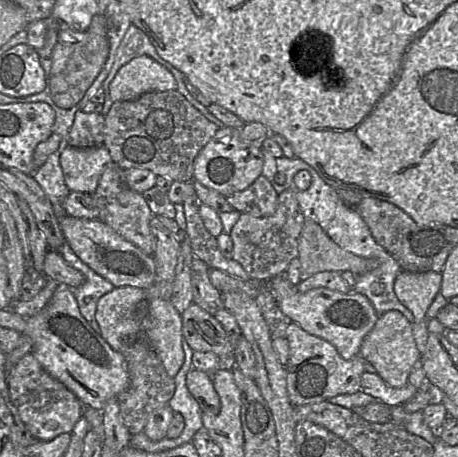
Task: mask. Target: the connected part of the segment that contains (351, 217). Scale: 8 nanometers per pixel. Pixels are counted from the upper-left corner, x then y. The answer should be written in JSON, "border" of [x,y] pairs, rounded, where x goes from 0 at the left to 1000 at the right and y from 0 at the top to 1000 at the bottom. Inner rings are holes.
{"border":[[[686,368],[672,370],[672,376],[679,381],[679,405],[668,416],[646,418],[646,433],[666,479],[692,486],[714,514],[751,547],[779,560],[828,567],[828,582],[821,589],[777,606],[771,639],[797,646],[828,689],[849,678],[869,678],[902,709],[906,705],[902,685],[869,656],[860,639],[862,608],[880,593],[876,582],[841,543],[821,530],[803,492],[777,455],[755,449],[740,431],[738,418],[714,403]],[[817,617],[832,617],[841,624],[834,643],[812,641],[810,621]]]}

